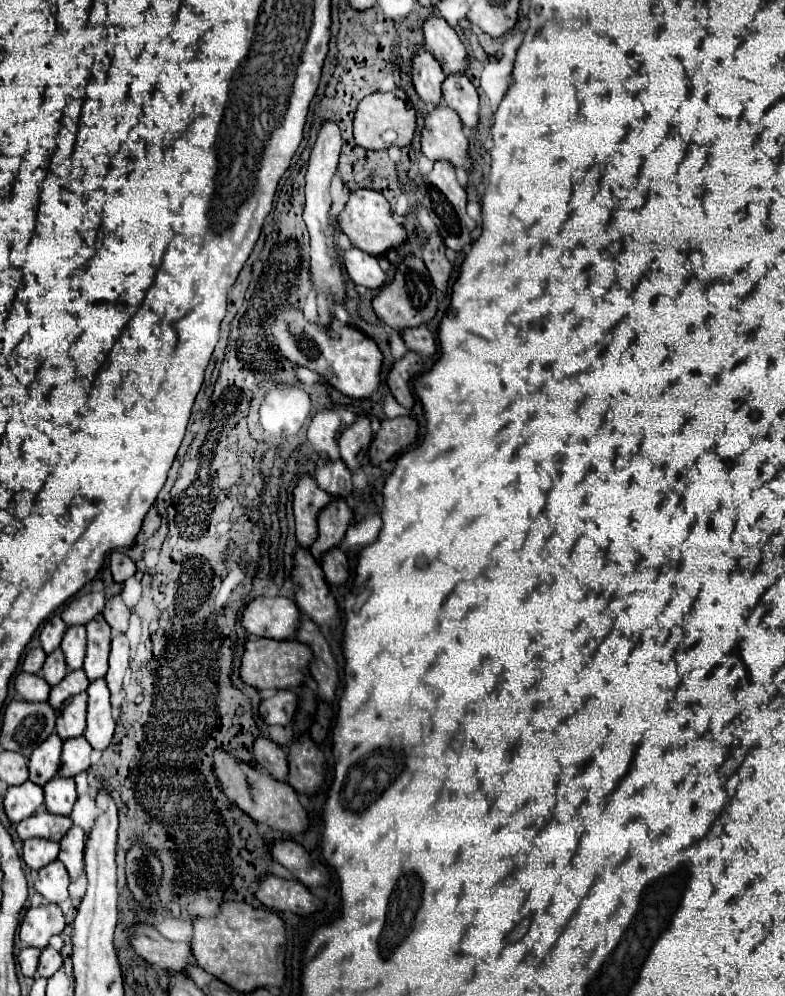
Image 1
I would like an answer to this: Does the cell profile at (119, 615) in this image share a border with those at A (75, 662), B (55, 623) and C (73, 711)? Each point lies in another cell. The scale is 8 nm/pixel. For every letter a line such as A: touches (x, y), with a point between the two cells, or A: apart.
A: apart
B: apart
C: apart

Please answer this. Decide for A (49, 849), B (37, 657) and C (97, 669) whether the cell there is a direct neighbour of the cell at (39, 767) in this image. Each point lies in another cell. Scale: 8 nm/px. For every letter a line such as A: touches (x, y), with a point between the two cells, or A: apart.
A: apart
B: apart
C: apart

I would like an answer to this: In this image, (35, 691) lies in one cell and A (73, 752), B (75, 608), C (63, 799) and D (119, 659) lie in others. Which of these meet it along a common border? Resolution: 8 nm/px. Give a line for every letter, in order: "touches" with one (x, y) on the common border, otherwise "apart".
A: apart
B: apart
C: apart
D: apart

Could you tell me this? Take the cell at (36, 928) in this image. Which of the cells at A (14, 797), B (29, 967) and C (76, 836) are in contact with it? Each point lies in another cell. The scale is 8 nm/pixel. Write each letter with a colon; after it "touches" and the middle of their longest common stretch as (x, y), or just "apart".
A: apart
B: touches (33, 947)
C: apart

